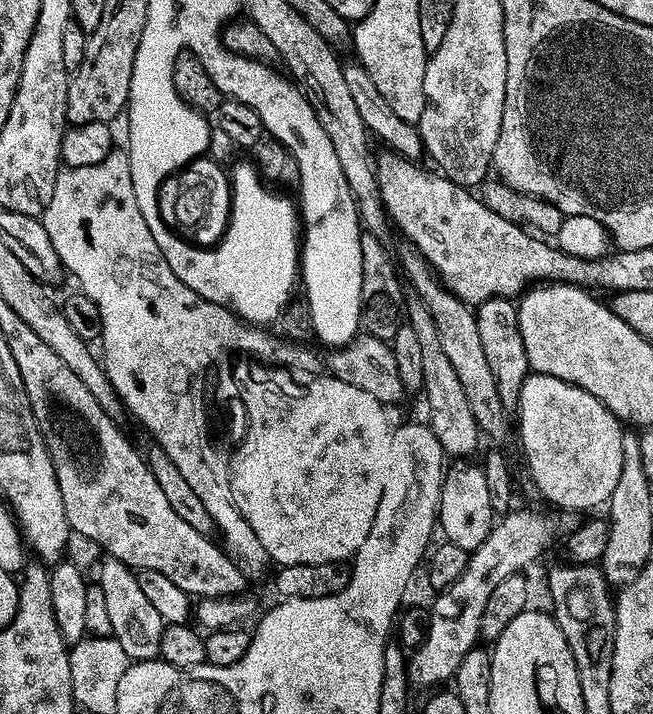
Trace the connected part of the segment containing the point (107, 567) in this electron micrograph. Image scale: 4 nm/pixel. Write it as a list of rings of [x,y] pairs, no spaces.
[[[105,557],[100,570],[98,587],[103,590],[106,610],[109,611],[113,639],[122,646],[128,658],[135,663],[157,659],[161,655],[161,642],[166,629],[164,619],[143,593],[135,571],[116,557]]]

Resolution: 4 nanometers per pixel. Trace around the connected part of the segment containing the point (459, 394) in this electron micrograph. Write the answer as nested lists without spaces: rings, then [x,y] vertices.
[[[411,297],[406,304],[406,318],[415,334],[418,336],[418,342],[421,343],[422,355],[425,357],[424,378],[424,398],[428,402],[430,418],[428,418],[429,427],[435,434],[435,437],[442,442],[445,455],[452,460],[468,460],[475,454],[482,433],[477,425],[477,419],[474,418],[473,411],[470,408],[470,402],[466,396],[466,390],[459,381],[458,374],[455,373],[454,366],[450,363],[450,358],[442,348],[441,336],[438,334],[437,323],[434,322],[433,315],[422,303],[419,297]]]

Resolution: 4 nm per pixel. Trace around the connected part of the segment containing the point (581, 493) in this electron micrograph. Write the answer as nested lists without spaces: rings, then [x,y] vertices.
[[[532,374],[522,390],[518,418],[518,432],[520,428],[532,480],[550,503],[557,504],[557,509],[566,512],[588,514],[591,508],[600,508],[603,504],[605,507],[611,501],[614,490],[618,490],[618,478],[622,478],[625,429],[616,415],[598,398],[594,398],[594,394],[553,376]]]

